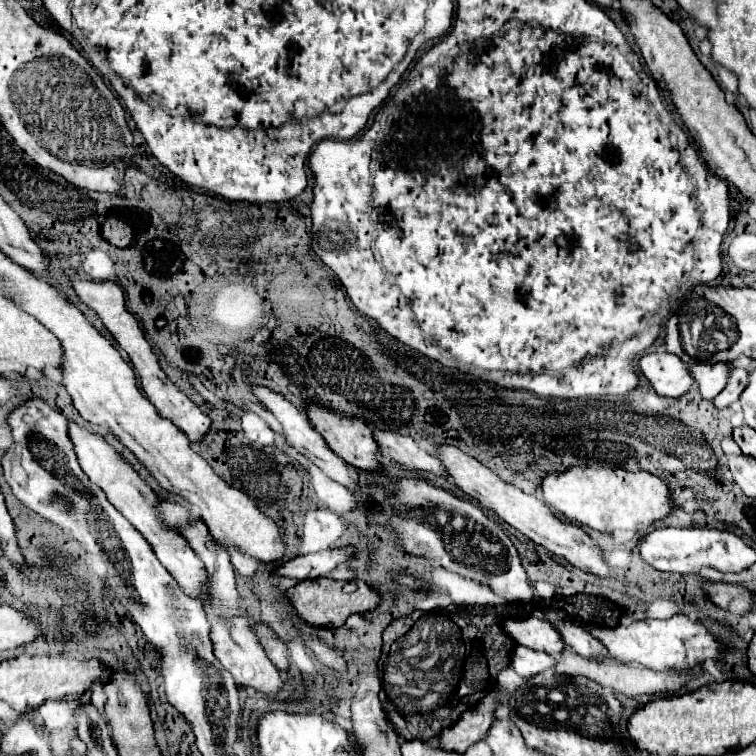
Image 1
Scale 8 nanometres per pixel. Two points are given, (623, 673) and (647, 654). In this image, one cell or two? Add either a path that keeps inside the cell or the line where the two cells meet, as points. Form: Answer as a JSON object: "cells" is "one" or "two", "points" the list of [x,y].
{"cells":"two","points":[[607,655],[615,658],[618,662],[626,664],[636,663],[655,671],[675,670],[688,671],[689,673],[696,671]]}

